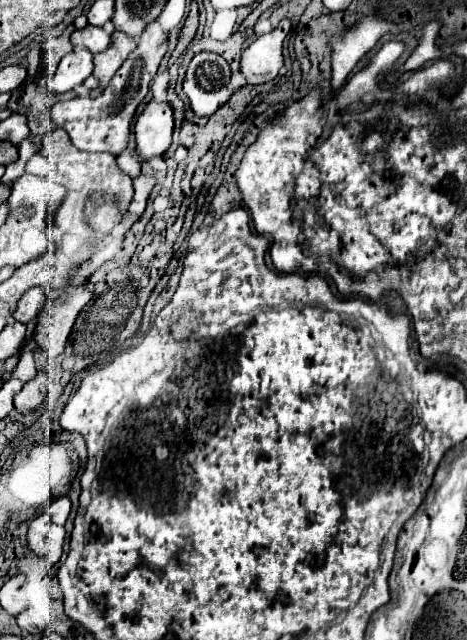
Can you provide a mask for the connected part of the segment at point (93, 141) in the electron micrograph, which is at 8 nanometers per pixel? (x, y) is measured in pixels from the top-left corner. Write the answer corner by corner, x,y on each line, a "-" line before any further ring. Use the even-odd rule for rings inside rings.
151,23
151,27
147,27
147,31
143,31
143,35
139,37
137,49
115,73
109,87
103,89
103,95
97,99
73,97
73,99
55,103
51,109
53,123
63,131
67,131
73,145
81,151
109,151
113,155
119,155
129,143
131,117
135,115
137,105
145,99
149,85
157,75
165,49
167,49
167,35
159,29
159,23

